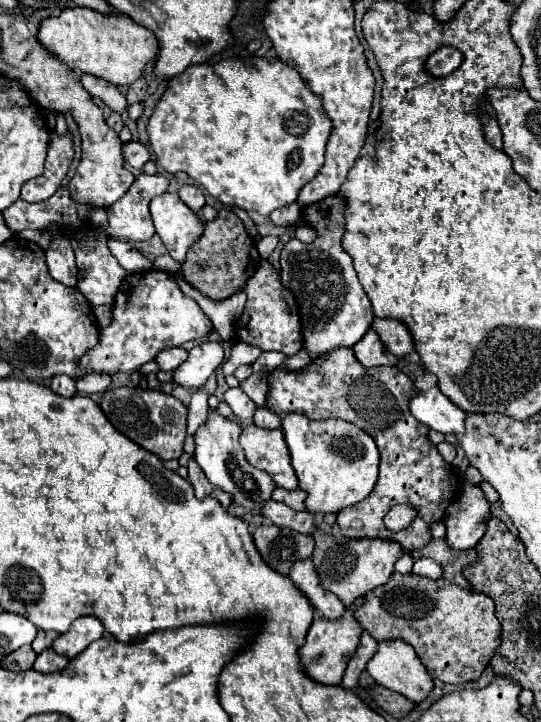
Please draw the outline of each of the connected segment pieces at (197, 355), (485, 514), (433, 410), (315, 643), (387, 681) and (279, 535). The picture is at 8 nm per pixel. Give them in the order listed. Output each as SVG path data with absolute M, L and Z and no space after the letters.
M203 342L189 350L189 358L173 374L173 384L197 390L207 382L207 378L221 362L223 346L219 342Z
M461 480L459 496L449 504L443 524L447 528L447 544L453 550L471 550L487 532L491 504L483 490Z
M437 386L419 390L417 396L409 400L409 410L431 430L443 434L461 434L465 430L465 412L457 408Z
M349 612L337 622L331 622L331 620L325 620L325 618L317 616L313 620L309 632L307 632L305 644L299 648L299 658L301 658L303 672L311 680L315 680L317 684L325 684L325 686L341 684L343 670L345 670L349 658L353 656L353 652L359 644L359 636L361 636L361 624Z
M383 640L383 642L377 642L377 646L379 648L377 648L375 656L367 662L367 672L371 674L371 678L377 684L381 684L393 692L403 694L405 698L409 698L415 704L421 702L431 692L433 680L427 674L425 666L421 664L419 656L415 656L415 648L405 644L403 640Z
M275 524L259 526L253 532L253 542L269 568L287 576L293 562L307 558L313 552L313 540L303 534L279 528Z

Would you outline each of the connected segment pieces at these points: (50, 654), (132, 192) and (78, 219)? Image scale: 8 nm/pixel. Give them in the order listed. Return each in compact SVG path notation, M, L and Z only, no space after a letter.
M53 648L43 650L43 652L37 656L35 664L33 664L33 668L39 670L39 672L59 672L59 670L63 670L65 666L67 666L67 658L63 658L63 656L59 656L57 652L53 652Z
M139 174L133 186L125 192L125 196L107 208L109 212L107 234L125 242L149 240L155 234L155 226L149 214L149 202L157 194L163 194L167 186L169 180L165 176Z
M59 188L53 198L29 204L25 200L17 200L7 210L3 210L3 218L13 232L21 230L45 230L49 224L59 224L63 228L77 228L87 226L87 214L91 206L77 204L71 200L65 188Z

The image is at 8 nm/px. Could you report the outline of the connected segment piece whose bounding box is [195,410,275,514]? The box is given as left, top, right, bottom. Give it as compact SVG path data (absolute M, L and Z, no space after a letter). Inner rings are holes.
M211 410L207 424L201 426L195 432L195 442L197 442L195 460L199 462L199 466L203 468L207 480L213 486L217 486L217 488L225 490L227 494L231 494L233 502L239 504L241 508L261 514L261 506L265 504L265 500L271 498L271 492L273 492L275 484L273 484L273 480L267 472L261 472L257 468L253 468L245 460L243 448L239 444L239 434L241 434L241 428L239 428L237 422L221 418L215 410Z

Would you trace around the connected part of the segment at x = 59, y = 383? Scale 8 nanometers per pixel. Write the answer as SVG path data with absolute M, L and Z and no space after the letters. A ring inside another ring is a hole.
M57 374L57 376L51 380L51 390L53 390L55 394L59 394L59 396L65 396L65 398L77 394L77 386L75 386L73 378L71 378L71 376L65 376L65 374Z

